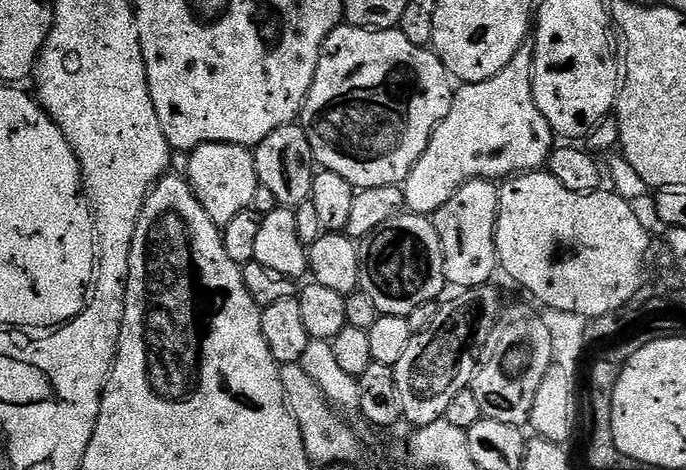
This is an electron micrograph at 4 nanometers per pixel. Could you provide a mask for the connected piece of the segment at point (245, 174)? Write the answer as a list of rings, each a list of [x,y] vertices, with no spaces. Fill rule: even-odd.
[[[203,144],[193,148],[186,179],[198,202],[202,202],[202,210],[210,214],[217,226],[226,225],[237,214],[249,211],[254,202],[254,190],[260,185],[253,149],[237,144]]]

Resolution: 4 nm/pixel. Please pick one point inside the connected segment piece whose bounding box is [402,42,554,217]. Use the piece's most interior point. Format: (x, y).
(494, 128)

